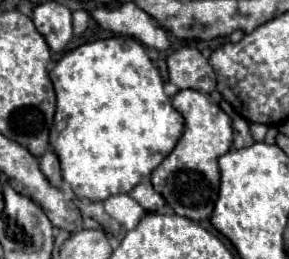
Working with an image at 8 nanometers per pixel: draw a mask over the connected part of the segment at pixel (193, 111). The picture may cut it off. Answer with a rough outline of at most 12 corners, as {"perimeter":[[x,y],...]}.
{"perimeter":[[178,91],[186,125],[152,185],[176,215],[210,217],[232,121],[208,95]]}

